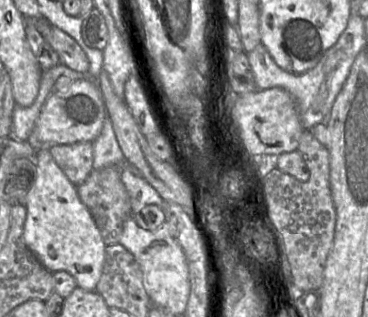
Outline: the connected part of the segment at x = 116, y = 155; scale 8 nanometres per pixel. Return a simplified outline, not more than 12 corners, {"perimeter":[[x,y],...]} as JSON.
{"perimeter":[[106,117],[93,143],[93,169],[123,166]]}

